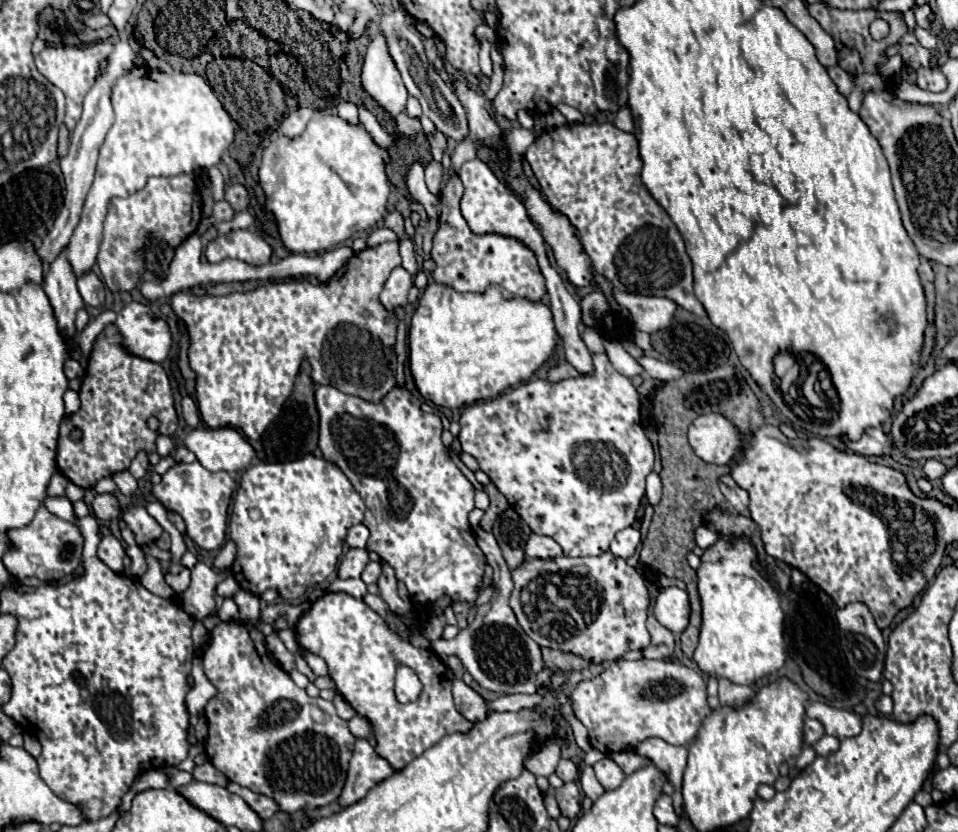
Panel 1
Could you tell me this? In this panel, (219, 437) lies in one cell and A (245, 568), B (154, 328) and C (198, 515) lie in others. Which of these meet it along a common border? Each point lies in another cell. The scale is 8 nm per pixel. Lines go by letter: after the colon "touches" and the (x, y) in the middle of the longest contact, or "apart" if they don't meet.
A: touches (246, 467)
B: apart
C: touches (213, 470)

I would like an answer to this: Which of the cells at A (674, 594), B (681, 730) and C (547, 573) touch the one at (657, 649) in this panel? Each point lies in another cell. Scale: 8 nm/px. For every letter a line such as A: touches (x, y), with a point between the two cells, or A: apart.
A: touches (663, 625)
B: touches (652, 658)
C: touches (648, 631)

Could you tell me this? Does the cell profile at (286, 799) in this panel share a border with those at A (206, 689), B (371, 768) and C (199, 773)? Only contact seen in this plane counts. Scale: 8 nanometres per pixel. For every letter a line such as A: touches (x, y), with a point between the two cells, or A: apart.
A: touches (209, 681)
B: touches (347, 769)
C: touches (218, 770)

